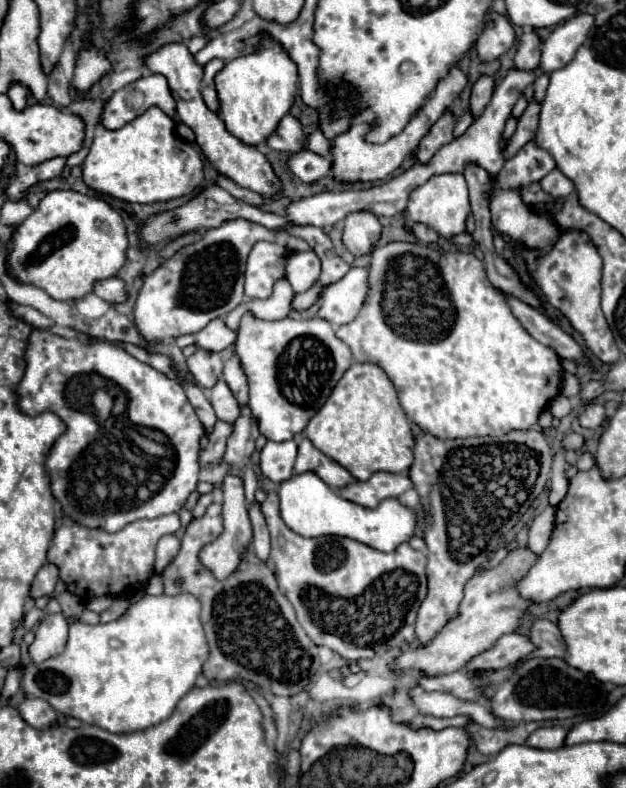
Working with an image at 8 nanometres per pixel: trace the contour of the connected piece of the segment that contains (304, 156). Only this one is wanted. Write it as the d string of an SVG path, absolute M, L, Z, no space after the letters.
M301 150L301 152L289 156L287 166L303 182L315 182L321 176L327 176L329 174L331 162L325 160L323 156L317 156L313 152L309 152L309 150Z

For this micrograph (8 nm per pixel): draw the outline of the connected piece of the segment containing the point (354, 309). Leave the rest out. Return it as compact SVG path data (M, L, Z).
M351 268L351 272L347 272L339 282L325 288L319 318L325 318L335 326L349 324L361 310L367 292L369 268Z

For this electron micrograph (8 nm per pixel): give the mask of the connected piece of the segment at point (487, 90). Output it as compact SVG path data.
M481 76L475 82L473 92L471 92L471 110L475 116L479 116L485 110L485 106L489 104L493 88L495 88L495 80L491 76Z

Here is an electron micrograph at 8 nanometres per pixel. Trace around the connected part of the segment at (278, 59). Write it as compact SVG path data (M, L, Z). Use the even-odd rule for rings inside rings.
M273 40L261 42L261 52L235 58L215 76L217 96L221 102L221 118L225 128L249 146L259 146L277 130L281 118L289 114L299 90L297 64Z

